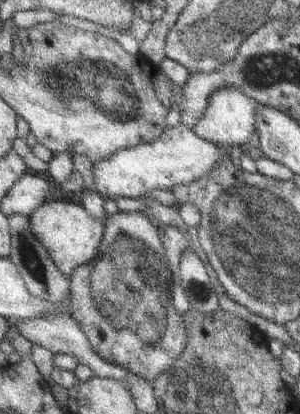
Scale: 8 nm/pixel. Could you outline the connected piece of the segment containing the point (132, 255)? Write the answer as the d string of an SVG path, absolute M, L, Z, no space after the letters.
M120 211L108 215L105 226L105 236L98 248L98 257L89 264L76 268L70 277L70 315L80 323L94 349L103 359L124 367L132 375L153 382L172 368L189 340L182 314L173 305L175 276L166 260L161 227L142 212Z

